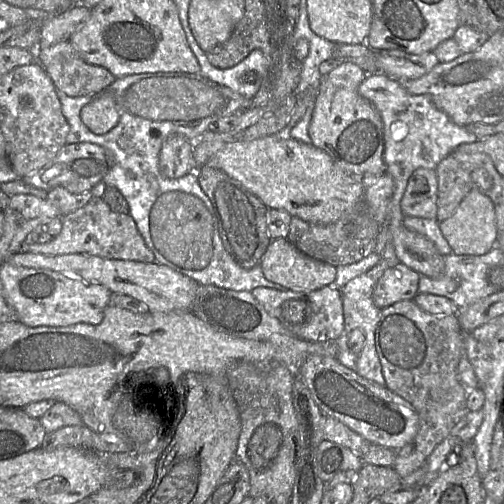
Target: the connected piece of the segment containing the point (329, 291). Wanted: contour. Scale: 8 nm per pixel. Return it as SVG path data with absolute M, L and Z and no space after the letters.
M325 286L311 292L258 287L251 293L264 309L296 338L313 342L334 342L344 331L341 291L333 286Z

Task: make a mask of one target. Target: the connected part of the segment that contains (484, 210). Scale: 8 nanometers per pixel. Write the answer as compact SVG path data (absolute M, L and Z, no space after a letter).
M474 186L454 213L439 223L453 254L482 256L496 246L497 226L494 204L481 190L481 187Z

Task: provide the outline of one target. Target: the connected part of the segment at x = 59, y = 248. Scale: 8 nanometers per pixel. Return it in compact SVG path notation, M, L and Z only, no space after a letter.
M93 197L85 206L62 216L61 233L49 242L34 243L27 239L20 252L45 255L89 254L105 259L155 262L154 253L147 247L134 219L129 214L113 211L103 198Z

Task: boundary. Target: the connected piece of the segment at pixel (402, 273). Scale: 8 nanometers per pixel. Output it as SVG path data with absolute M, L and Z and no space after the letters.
M402 263L386 269L373 290L375 306L381 310L400 301L413 300L418 294L419 277L419 273Z

